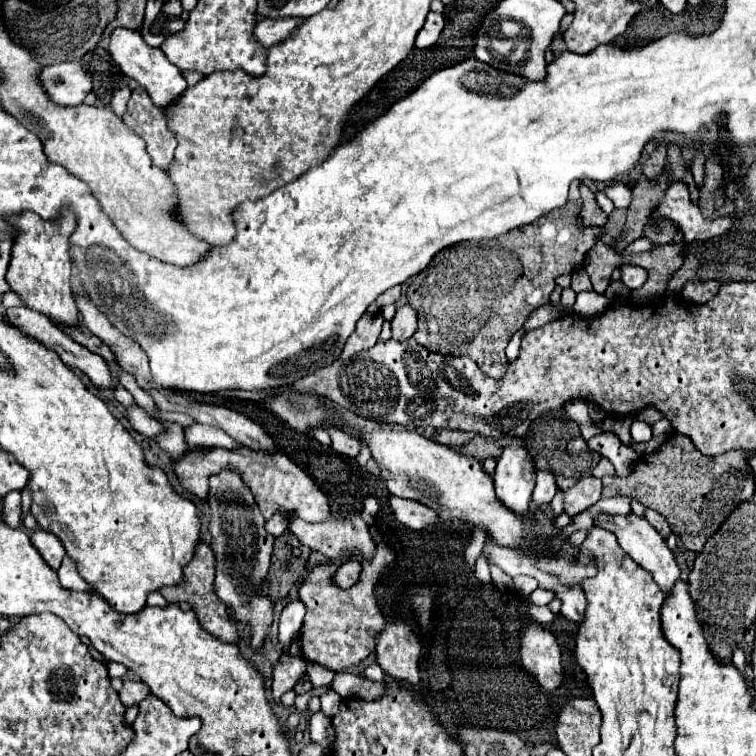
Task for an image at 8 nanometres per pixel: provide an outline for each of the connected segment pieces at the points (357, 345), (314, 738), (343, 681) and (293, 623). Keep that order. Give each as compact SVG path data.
M377 314L377 316L363 316L357 322L355 332L345 342L345 348L343 348L341 356L339 356L339 360L351 360L361 350L367 350L369 346L373 346L379 340L381 324L383 324L383 316L381 314Z
M323 712L311 714L309 718L309 734L311 734L311 742L321 746L327 752L333 750L333 742L325 744L325 738L333 738L333 726L331 726L331 718L325 716Z
M349 672L335 674L335 680L331 682L331 688L337 694L341 694L343 698L359 696L363 700L373 700L373 698L385 694L385 684L371 682L371 680L363 678L363 676L355 676L355 674L349 674Z
M289 598L285 602L283 612L281 612L281 618L279 618L279 644L281 644L281 654L291 646L291 642L299 634L303 616L305 616L305 606L301 604L301 600Z

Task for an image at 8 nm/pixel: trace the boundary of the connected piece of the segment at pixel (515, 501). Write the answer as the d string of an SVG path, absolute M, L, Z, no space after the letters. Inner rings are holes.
M515 438L501 454L495 474L495 494L499 502L515 512L515 516L525 518L529 514L531 492L535 486L535 472L533 462L527 456L523 442Z

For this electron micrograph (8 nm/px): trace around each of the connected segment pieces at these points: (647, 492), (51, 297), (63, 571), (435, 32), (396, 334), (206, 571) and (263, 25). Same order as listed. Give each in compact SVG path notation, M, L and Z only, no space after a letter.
M675 434L673 440L667 440L659 450L655 450L653 454L641 456L637 466L633 468L633 472L627 478L613 478L613 476L605 476L603 478L603 498L609 496L627 496L631 500L641 502L643 506L649 506L651 510L659 512L671 526L673 534L681 540L681 544L687 550L699 552L705 544L705 540L709 538L709 534L713 534L727 518L727 514L741 502L749 500L755 492L755 482L753 482L753 470L749 468L749 458L755 452L727 452L721 456L705 456L701 452L697 452L697 448L693 448L693 442L687 436Z
M23 212L15 216L13 226L19 236L11 252L11 264L7 272L9 288L21 298L23 306L49 316L55 324L79 326L79 310L71 288L71 258L67 252L69 236L75 230L75 216L67 212L57 220L43 220L35 212Z
M65 556L65 560L61 562L57 574L59 574L61 586L67 588L67 590L89 590L89 588L91 588L91 586L77 574L75 562L73 562L69 556Z
M429 12L423 28L421 28L419 34L417 34L415 46L417 46L417 48L429 48L429 46L433 46L433 44L437 42L437 38L439 38L443 26L445 26L443 14L439 14L439 12Z
M405 304L401 308L397 308L395 318L391 320L391 332L393 332L393 340L409 340L417 330L417 312Z
M199 542L197 548L195 548L195 554L193 554L193 560L183 568L183 580L181 580L181 584L159 588L159 594L169 604L171 602L173 604L177 604L177 602L189 602L193 606L193 612L201 620L201 626L207 632L211 632L215 638L219 638L223 642L235 642L237 640L237 630L235 630L233 620L231 620L231 616L227 612L227 606L223 602L219 602L219 598L213 592L213 578L215 578L215 558L213 558L213 552L211 552L209 544Z
M285 18L285 20L259 20L253 26L253 36L259 44L263 44L265 48L269 44L277 44L281 40L285 40L303 20L301 18Z

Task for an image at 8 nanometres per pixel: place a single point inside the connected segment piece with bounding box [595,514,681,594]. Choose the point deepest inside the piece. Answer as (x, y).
(641, 541)

